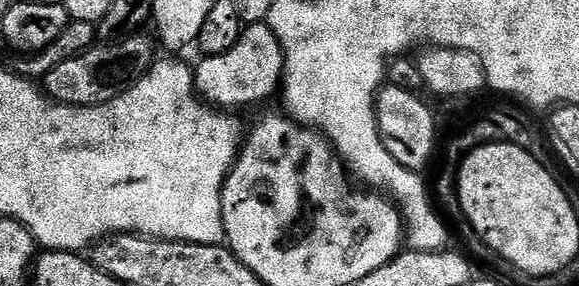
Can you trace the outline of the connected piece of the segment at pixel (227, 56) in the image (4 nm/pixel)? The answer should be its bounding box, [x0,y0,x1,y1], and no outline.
[193,23,283,110]

